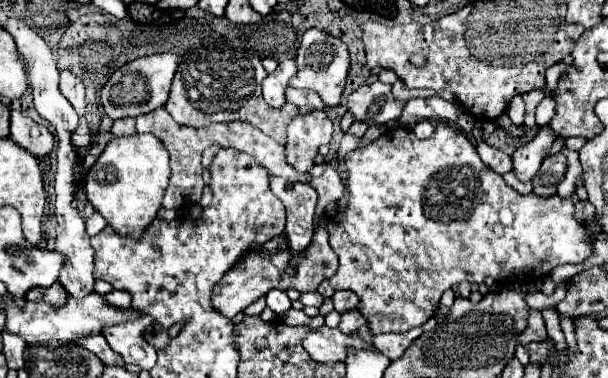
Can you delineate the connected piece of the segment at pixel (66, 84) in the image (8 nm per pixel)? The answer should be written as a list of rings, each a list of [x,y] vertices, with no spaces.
[[[62,71],[60,73],[60,89],[62,89],[62,95],[74,105],[74,109],[84,109],[84,101],[80,101],[80,95],[74,91],[74,89],[84,89],[82,81],[78,77],[74,77],[70,71]]]

